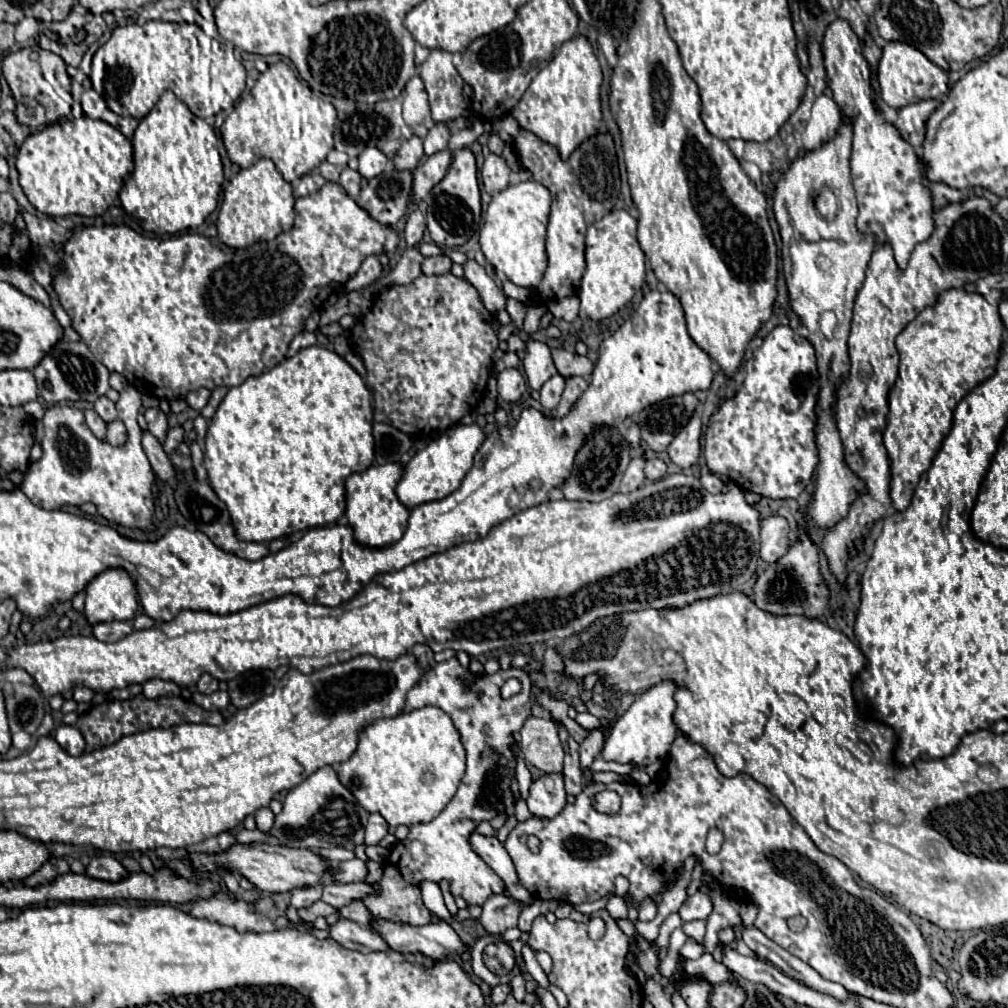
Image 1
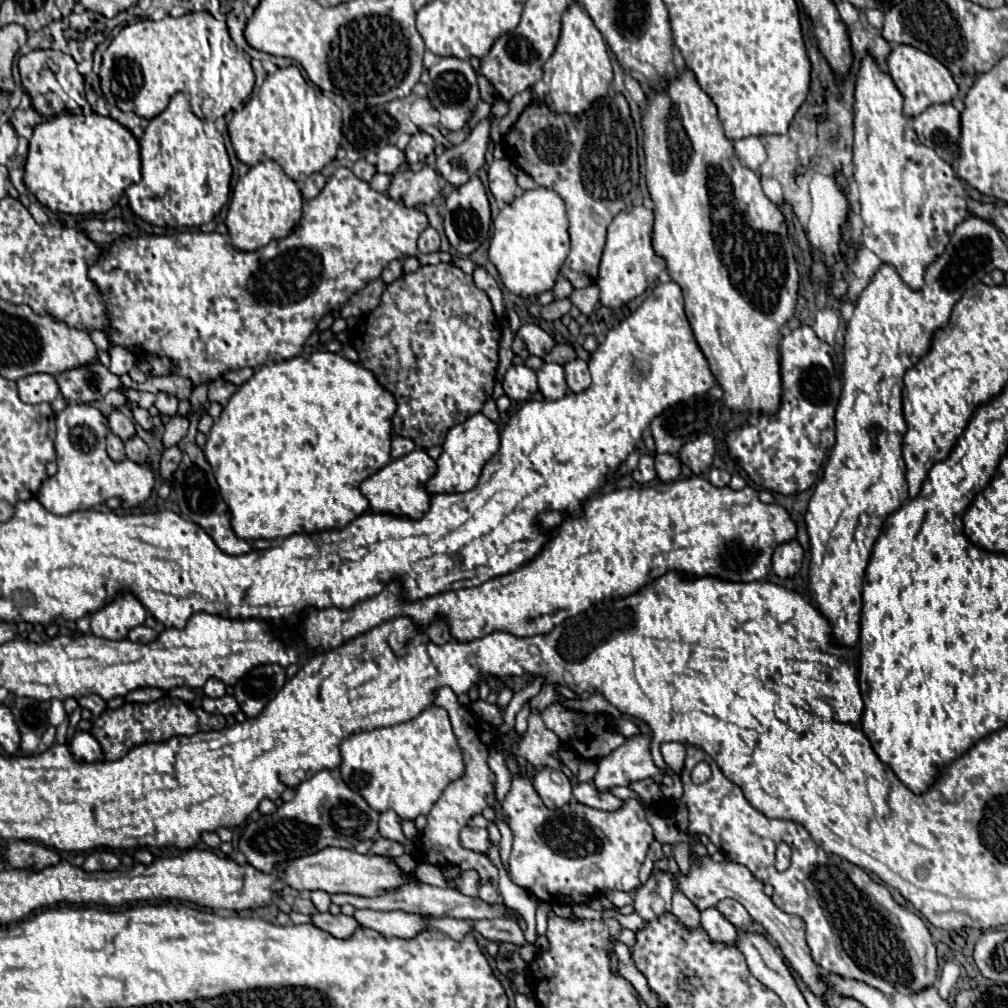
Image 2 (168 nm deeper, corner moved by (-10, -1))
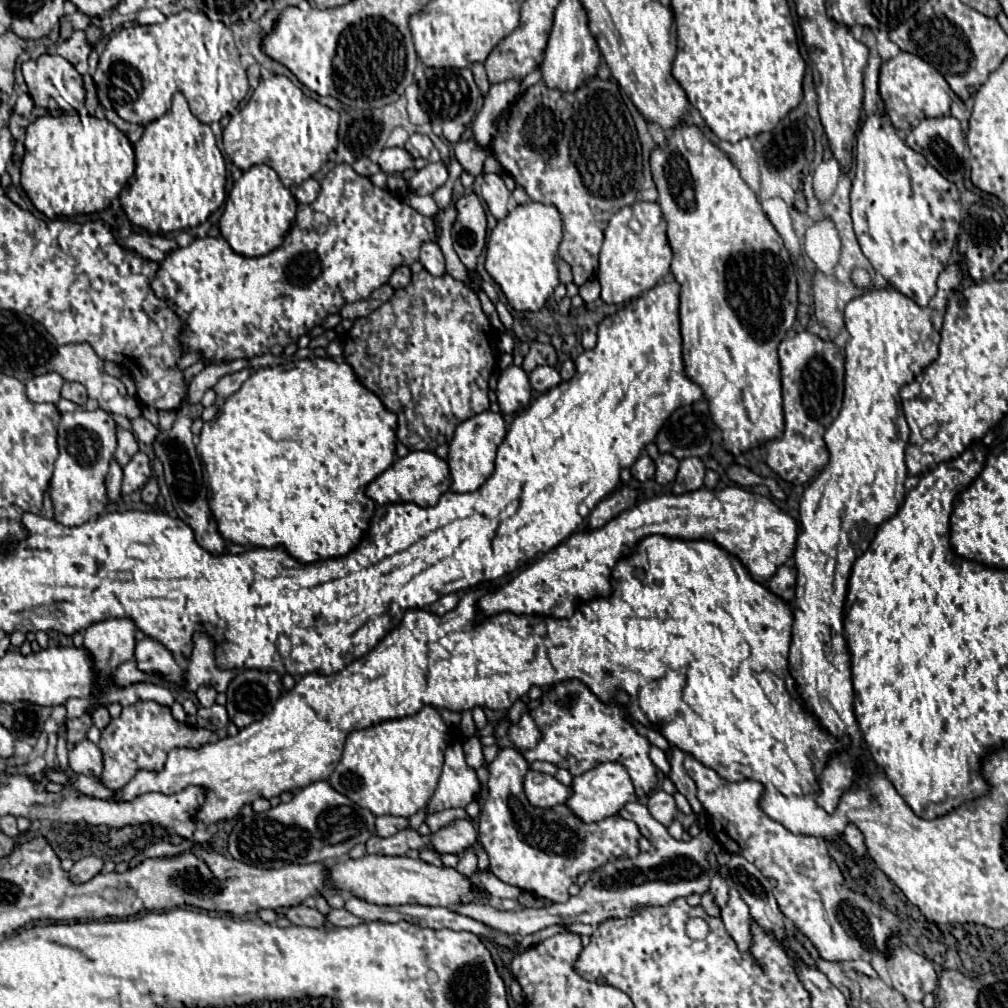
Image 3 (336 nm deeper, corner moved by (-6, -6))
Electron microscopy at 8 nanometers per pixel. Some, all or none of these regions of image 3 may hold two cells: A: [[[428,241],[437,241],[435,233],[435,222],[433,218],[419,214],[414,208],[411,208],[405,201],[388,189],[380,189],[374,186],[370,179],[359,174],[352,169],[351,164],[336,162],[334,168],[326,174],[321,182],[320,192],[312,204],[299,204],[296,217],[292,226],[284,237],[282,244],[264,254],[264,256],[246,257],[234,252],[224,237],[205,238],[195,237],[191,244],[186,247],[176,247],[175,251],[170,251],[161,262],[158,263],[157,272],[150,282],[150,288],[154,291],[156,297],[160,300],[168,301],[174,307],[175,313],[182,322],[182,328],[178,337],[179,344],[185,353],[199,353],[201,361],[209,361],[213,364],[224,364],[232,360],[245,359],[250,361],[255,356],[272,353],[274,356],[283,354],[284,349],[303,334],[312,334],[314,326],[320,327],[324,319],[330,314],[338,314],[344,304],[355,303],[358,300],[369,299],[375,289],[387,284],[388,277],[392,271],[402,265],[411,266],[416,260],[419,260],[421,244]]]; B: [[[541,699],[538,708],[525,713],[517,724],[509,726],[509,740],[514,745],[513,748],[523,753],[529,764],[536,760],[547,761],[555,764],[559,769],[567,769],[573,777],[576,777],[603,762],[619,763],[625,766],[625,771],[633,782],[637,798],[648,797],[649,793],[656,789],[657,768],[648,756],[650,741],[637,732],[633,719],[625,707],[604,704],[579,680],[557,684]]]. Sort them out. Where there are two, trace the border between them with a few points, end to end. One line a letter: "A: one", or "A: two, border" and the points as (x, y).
A: one
B: two, border (528, 712), (528, 715), (540, 732), (540, 738), (533, 747), (523, 753)

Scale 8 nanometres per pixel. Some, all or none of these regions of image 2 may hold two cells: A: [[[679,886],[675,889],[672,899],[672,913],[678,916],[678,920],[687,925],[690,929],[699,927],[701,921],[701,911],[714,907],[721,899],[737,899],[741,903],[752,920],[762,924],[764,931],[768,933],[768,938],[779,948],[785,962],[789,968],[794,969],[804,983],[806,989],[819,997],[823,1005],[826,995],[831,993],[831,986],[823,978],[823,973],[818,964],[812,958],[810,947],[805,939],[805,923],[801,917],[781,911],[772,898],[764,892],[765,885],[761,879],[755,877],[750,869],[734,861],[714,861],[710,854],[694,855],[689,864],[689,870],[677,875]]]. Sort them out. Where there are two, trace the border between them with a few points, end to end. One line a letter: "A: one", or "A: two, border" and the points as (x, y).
A: two, border (678, 886), (679, 890), (700, 911)

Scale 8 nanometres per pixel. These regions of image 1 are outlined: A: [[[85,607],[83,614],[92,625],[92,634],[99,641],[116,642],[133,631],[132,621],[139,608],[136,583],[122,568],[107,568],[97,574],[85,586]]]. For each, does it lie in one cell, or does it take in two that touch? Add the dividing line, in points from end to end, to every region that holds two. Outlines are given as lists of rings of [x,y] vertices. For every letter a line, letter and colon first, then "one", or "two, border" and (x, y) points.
A: two, border (131, 622), (129, 620), (114, 619), (99, 621), (92, 625)

